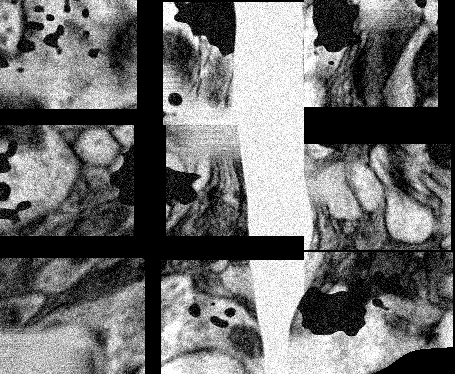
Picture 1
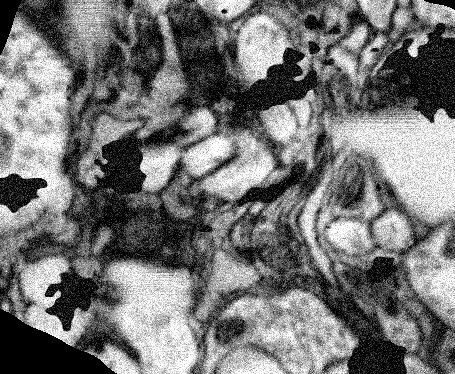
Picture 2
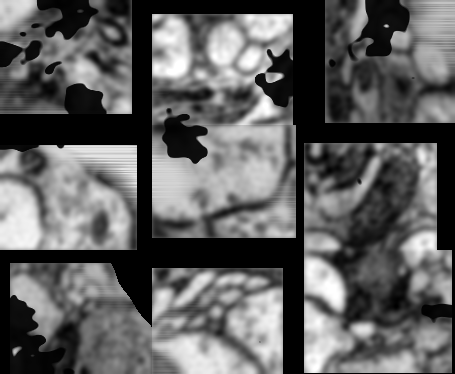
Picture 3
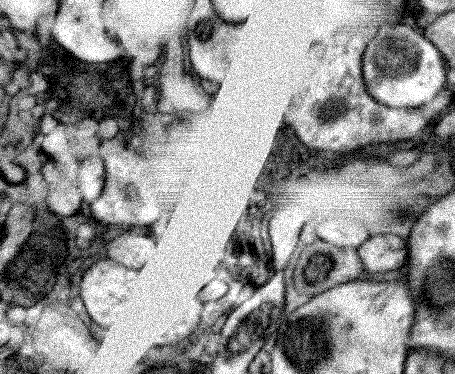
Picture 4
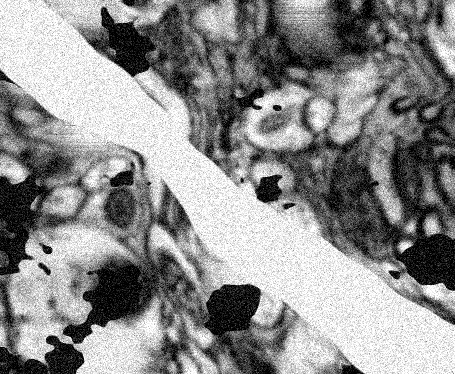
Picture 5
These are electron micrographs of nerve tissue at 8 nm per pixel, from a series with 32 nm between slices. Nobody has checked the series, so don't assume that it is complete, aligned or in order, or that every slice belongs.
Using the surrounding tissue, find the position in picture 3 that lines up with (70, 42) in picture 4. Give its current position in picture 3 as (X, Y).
(321, 265)

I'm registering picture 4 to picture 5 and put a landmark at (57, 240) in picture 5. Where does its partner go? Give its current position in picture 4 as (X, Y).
(370, 299)

